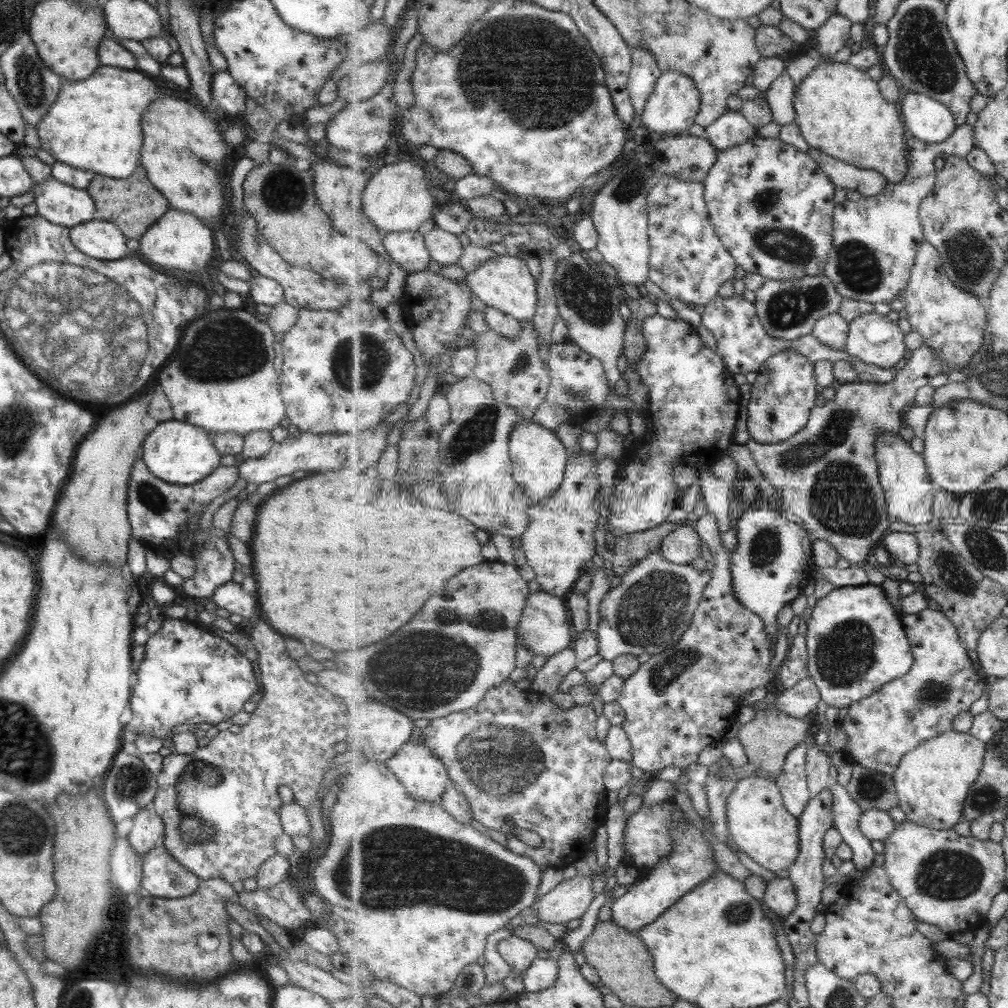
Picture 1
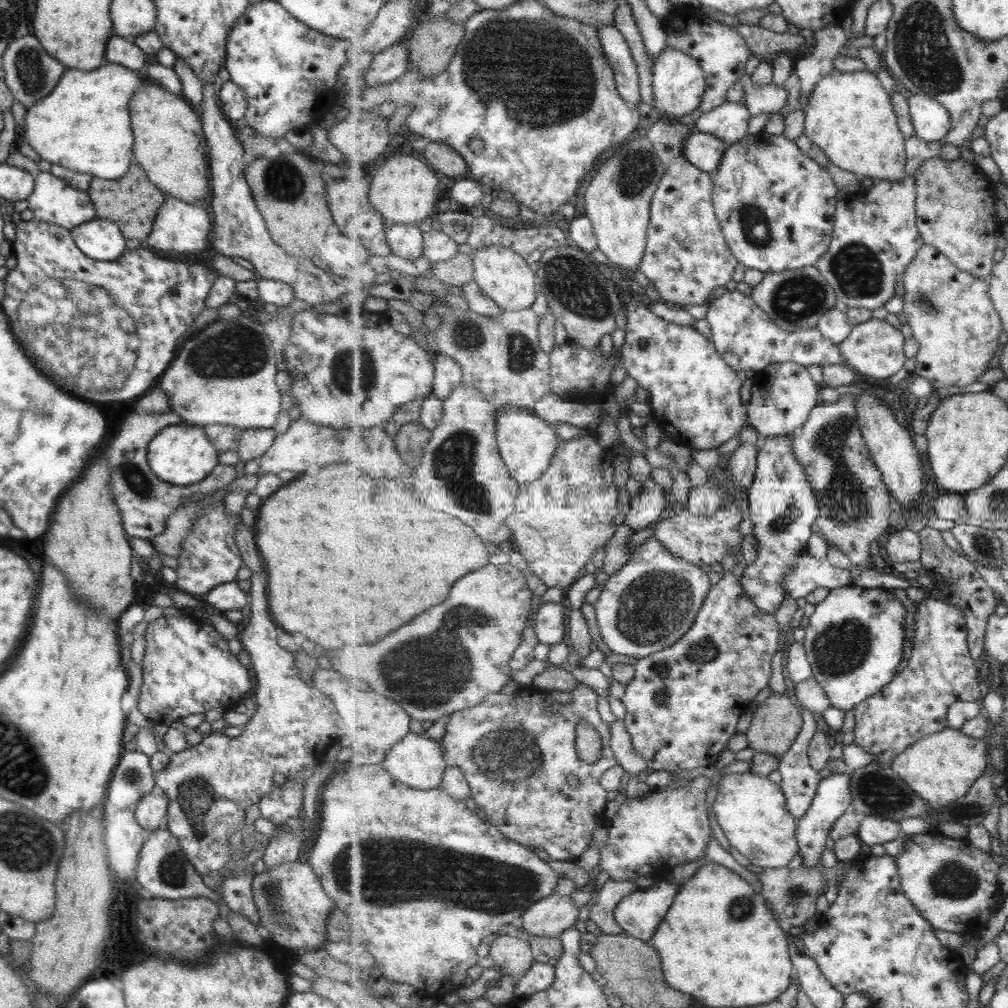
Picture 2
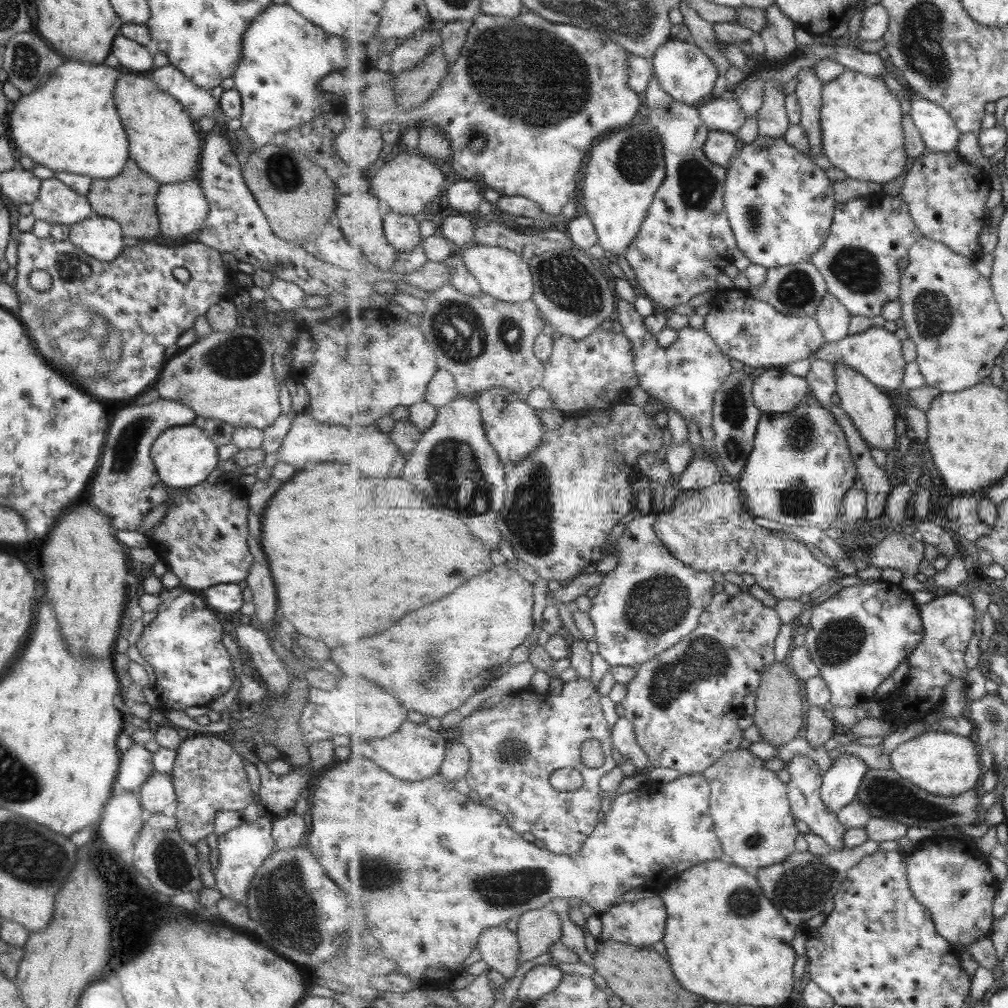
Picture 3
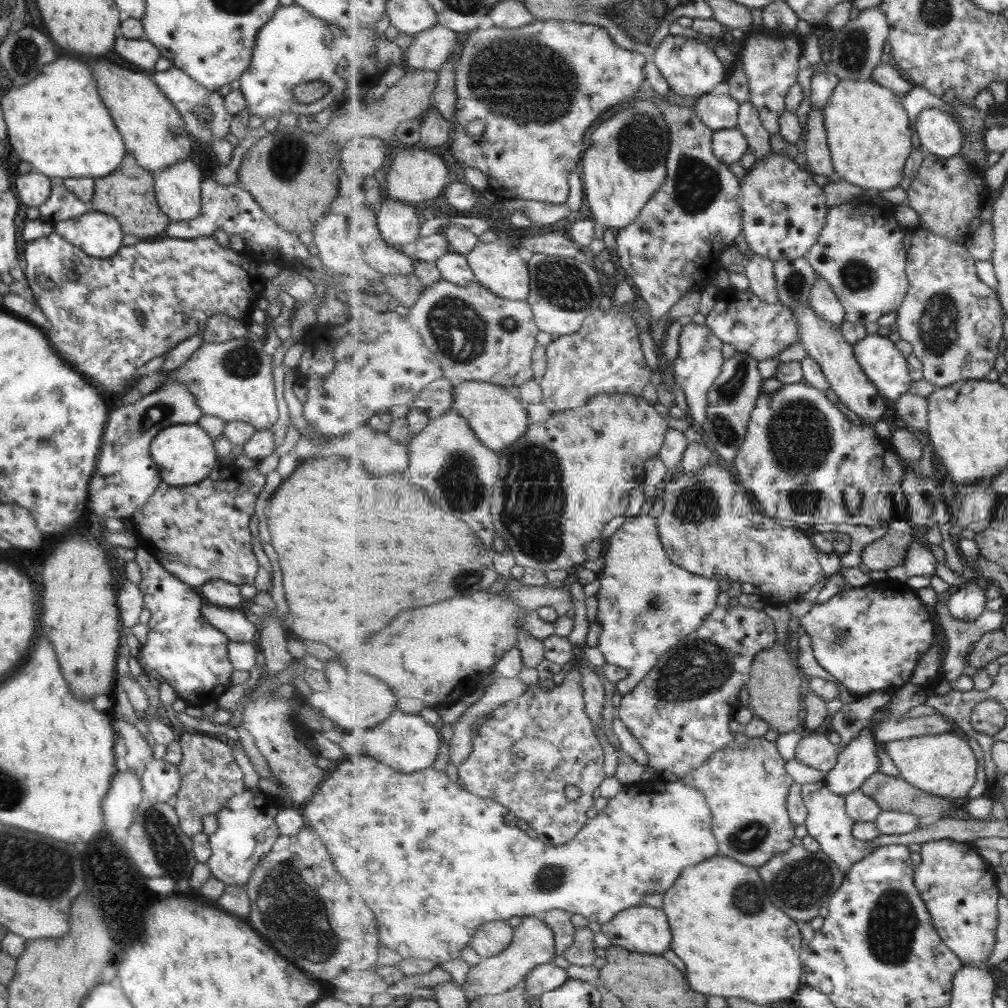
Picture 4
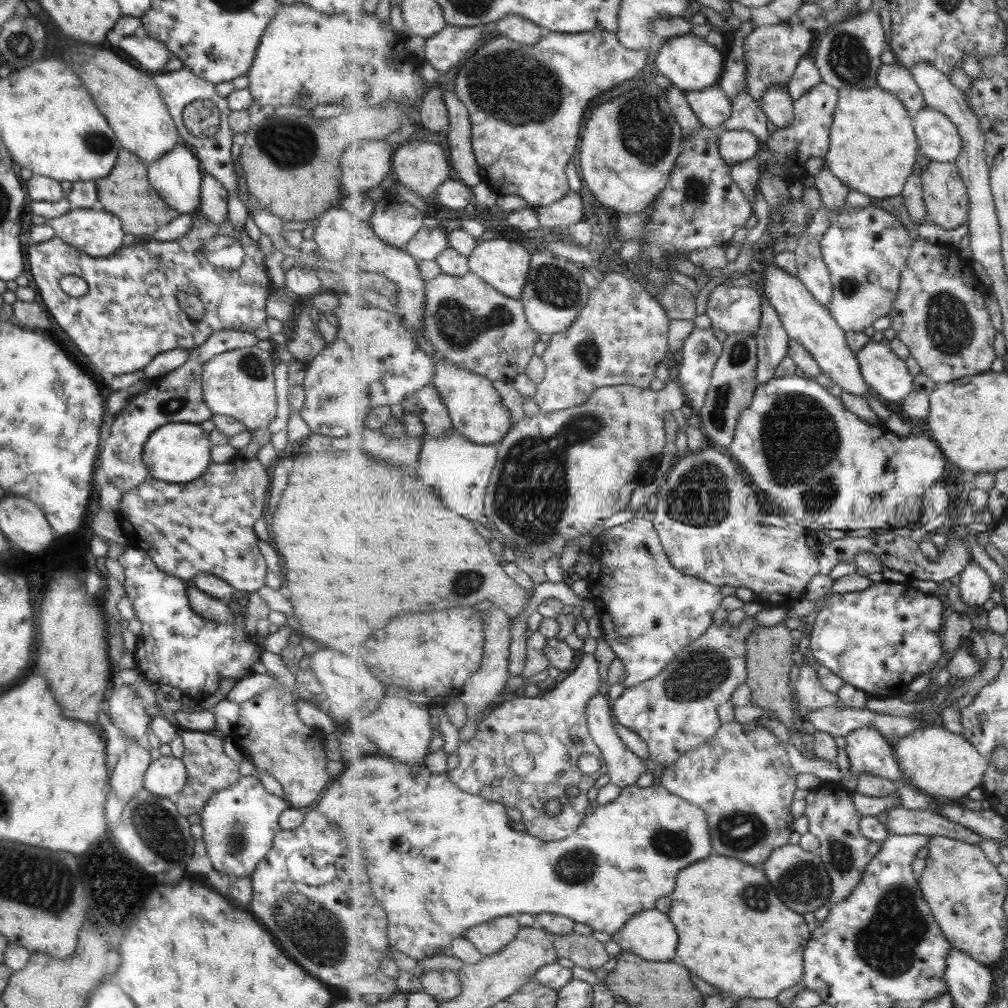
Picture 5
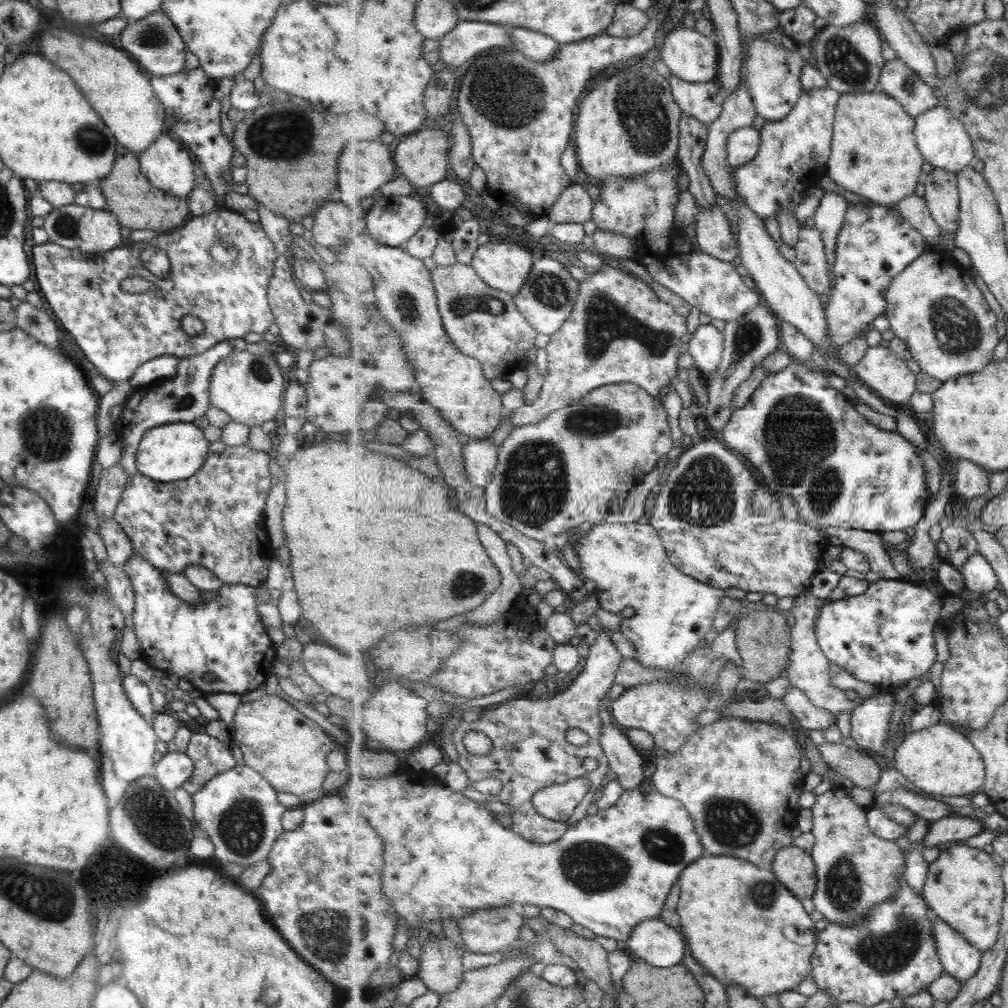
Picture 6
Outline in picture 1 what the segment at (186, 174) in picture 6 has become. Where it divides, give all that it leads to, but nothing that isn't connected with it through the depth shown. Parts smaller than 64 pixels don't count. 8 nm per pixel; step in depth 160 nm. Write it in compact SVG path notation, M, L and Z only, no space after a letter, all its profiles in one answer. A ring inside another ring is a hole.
M169 208L140 236L138 249L146 262L159 266L161 270L195 274L200 280L210 282L211 278L207 276L205 266L209 266L209 258L216 250L213 237L211 228L192 214Z

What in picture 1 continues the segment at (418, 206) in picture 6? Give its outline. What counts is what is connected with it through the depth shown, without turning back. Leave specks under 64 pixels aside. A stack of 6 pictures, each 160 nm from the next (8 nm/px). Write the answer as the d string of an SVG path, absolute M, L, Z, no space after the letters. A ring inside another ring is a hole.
M418 231L386 233L384 245L389 258L397 261L409 273L426 271L432 259L426 238Z

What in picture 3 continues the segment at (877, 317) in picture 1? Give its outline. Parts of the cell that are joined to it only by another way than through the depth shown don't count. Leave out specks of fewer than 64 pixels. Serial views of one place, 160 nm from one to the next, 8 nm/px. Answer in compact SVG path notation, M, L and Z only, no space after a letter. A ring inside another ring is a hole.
M871 326L859 334L848 335L843 340L829 342L825 341L814 358L826 360L827 362L844 362L860 371L868 379L871 379L877 387L892 394L898 393L899 388L904 386L904 376L908 367L908 361L904 357L902 340L897 338L893 332L884 327Z

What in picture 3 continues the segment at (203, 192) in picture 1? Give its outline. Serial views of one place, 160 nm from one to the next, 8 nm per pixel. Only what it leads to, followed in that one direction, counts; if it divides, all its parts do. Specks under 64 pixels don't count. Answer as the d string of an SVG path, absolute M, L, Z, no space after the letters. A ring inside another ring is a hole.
M142 74L120 76L116 80L112 97L121 126L129 140L129 158L135 160L137 166L160 185L185 182L197 177L201 140L183 105L170 94L161 92L154 82Z

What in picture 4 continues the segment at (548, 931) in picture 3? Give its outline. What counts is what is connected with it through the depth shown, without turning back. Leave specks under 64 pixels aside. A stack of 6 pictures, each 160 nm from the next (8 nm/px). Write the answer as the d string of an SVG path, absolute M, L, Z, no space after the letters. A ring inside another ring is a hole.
M533 915L524 917L516 928L515 937L507 950L497 956L483 959L477 966L472 966L467 982L463 986L469 998L468 1004L473 1004L481 995L501 994L515 989L515 986L521 980L525 980L536 966L553 962L555 954L556 938L543 917L541 915L540 919L534 918Z

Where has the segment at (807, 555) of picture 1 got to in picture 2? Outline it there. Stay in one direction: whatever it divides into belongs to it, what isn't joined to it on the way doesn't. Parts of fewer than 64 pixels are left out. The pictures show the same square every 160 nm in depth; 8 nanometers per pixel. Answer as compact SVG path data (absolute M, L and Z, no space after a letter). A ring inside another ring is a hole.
M781 435L763 440L755 478L747 490L748 519L755 526L758 548L756 559L743 570L740 582L748 597L769 613L776 613L786 599L784 578L794 568L802 552L808 550L809 539L813 537L811 526L821 518L820 498L817 498L805 467L793 451L792 437Z

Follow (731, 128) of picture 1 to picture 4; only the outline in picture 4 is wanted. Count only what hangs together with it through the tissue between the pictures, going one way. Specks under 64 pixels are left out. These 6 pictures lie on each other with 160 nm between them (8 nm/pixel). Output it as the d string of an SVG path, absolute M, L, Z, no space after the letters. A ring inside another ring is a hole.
M731 94L699 96L693 107L700 119L715 132L736 128L740 116L740 102Z

